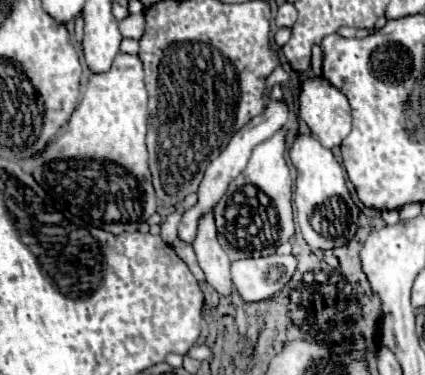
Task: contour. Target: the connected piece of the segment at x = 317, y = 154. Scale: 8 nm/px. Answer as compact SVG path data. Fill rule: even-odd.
M314 134L310 136L298 136L290 148L290 160L292 164L296 166L296 188L294 188L294 206L296 206L296 212L298 212L298 224L300 224L300 230L302 230L302 236L304 240L308 242L310 248L314 250L330 250L330 248L336 248L336 246L342 246L342 242L336 242L336 240L330 240L330 238L324 238L320 236L312 226L310 226L310 218L316 210L316 206L324 204L326 200L338 196L346 202L352 202L350 198L350 192L346 188L346 180L344 180L344 168L342 164L336 162L334 154L324 148L318 138Z

